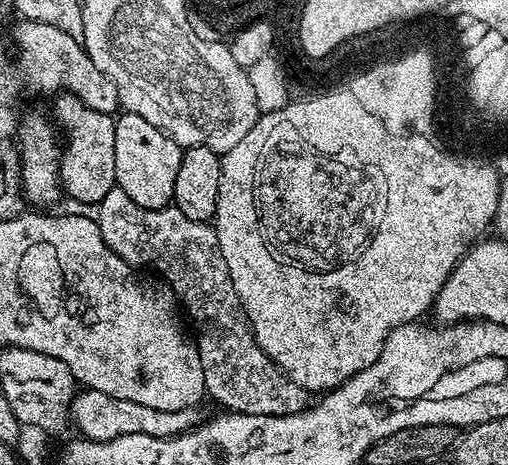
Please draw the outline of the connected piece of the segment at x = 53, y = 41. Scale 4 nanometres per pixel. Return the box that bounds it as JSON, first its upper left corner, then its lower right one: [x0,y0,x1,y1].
[17,19,119,114]

